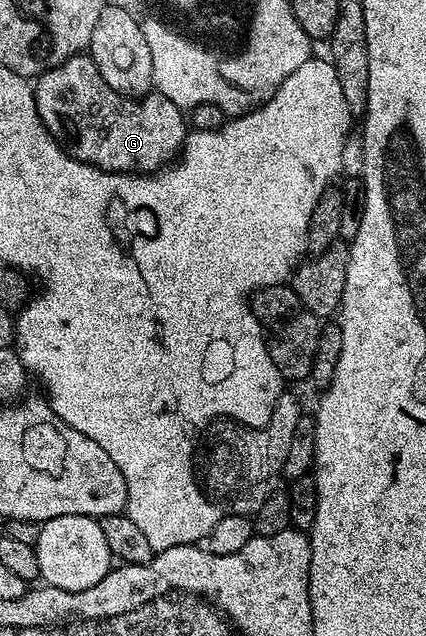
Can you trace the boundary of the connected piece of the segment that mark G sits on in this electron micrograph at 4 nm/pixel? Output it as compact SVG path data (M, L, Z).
M89 54L74 55L68 61L48 69L37 76L33 84L36 109L40 113L40 121L48 129L53 139L57 139L72 158L102 171L120 171L148 175L157 173L177 160L182 144L188 134L188 119L183 108L177 107L168 97L151 93L141 97L131 97L116 93L104 77L100 77L100 69Z

